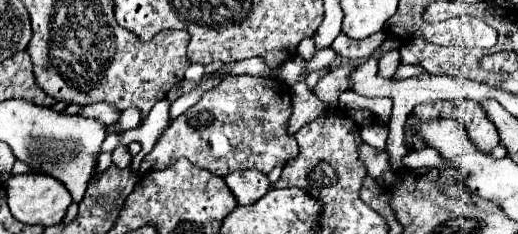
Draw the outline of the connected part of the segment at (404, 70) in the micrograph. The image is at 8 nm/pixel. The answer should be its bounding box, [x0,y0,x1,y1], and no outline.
[394,65,425,79]

